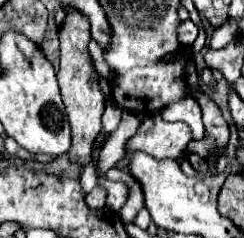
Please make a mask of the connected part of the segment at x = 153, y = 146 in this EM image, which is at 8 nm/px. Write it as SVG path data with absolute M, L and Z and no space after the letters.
M160 113L148 115L142 119L136 135L132 135L126 143L126 153L142 151L156 159L180 159L184 155L184 147L190 143L190 127L186 123L168 123L160 117Z

